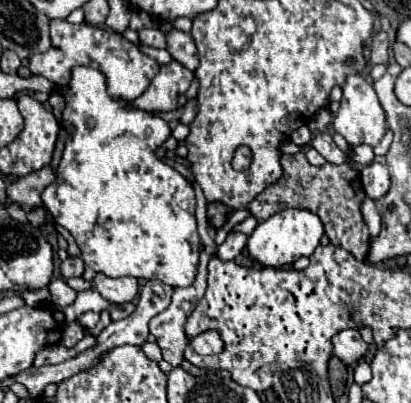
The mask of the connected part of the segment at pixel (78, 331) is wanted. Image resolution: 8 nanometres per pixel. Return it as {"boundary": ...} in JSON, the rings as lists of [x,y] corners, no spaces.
{"boundary":[[[70,322],[62,328],[62,342],[60,344],[66,348],[74,348],[84,336],[86,336],[84,328],[78,322]]]}

